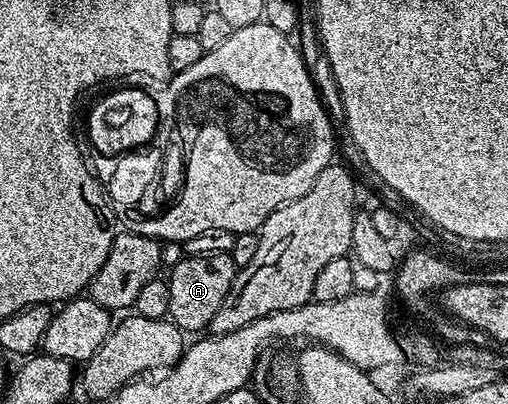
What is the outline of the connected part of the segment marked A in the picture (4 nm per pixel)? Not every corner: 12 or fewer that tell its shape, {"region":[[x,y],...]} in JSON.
{"region":[[232,255],[181,258],[168,319],[204,333],[238,271]]}

